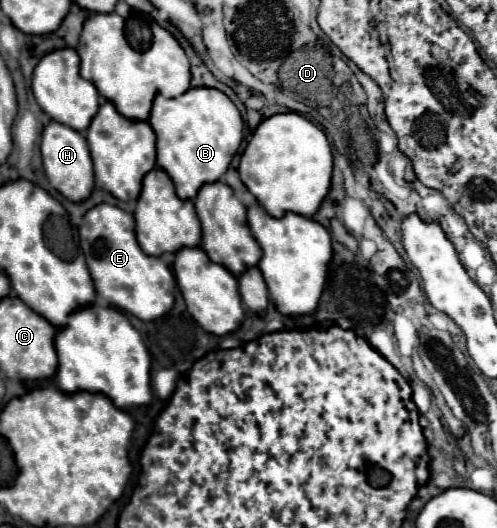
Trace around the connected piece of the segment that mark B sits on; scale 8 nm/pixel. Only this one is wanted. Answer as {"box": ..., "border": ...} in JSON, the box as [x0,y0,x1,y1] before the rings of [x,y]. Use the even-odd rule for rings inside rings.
{"box":[148,87,244,199],"border":[[[208,87],[188,89],[174,99],[158,95],[148,123],[156,133],[158,165],[168,171],[180,199],[194,199],[204,183],[218,181],[244,137],[244,121],[236,105],[222,91]]]}

